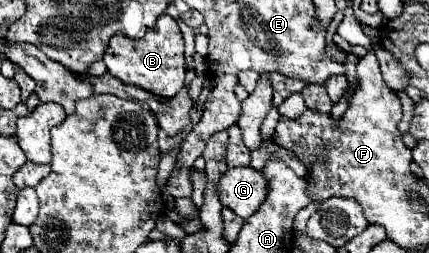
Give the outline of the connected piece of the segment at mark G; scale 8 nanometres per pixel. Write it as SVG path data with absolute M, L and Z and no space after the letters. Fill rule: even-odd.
M228 168L218 180L220 204L236 212L240 218L250 218L266 196L266 178L262 172L248 168Z

